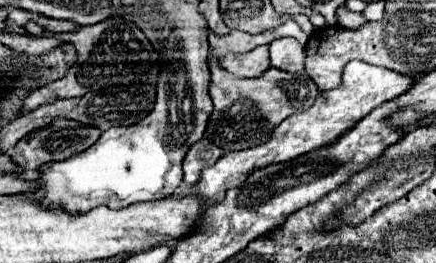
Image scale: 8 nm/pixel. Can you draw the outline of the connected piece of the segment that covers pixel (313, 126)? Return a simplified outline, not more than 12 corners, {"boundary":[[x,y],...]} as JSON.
{"boundary":[[363,61],[265,145],[223,155],[195,187],[223,201],[251,171],[327,147],[413,77]]}

